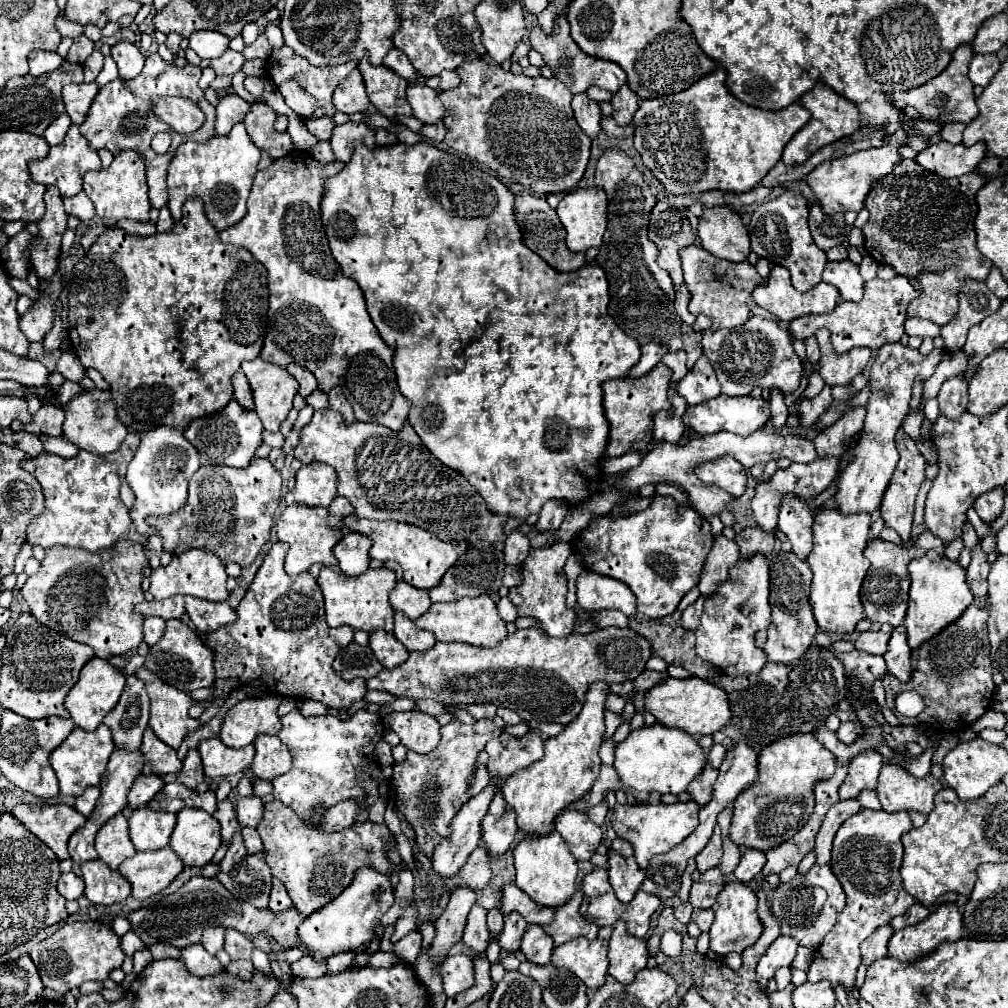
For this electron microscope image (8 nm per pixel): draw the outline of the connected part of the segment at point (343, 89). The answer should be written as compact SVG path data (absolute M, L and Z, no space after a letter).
M358 68L354 70L354 74L346 76L338 84L338 88L334 92L334 104L336 104L336 110L346 112L346 114L366 112L370 108L370 100L366 96L362 74Z

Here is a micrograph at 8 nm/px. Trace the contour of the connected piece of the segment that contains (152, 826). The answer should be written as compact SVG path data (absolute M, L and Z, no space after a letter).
M142 806L130 814L128 824L136 850L158 850L168 846L168 840L176 826L176 814L160 810L156 812L148 806Z

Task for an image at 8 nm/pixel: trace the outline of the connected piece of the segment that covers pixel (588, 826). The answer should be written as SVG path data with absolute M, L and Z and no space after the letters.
M580 810L560 812L556 818L556 832L568 842L568 848L576 860L590 860L602 840L600 826L596 826L588 814Z

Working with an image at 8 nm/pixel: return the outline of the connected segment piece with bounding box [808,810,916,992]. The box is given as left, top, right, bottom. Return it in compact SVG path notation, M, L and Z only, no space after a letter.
M862 810L848 818L834 838L834 850L830 868L840 880L848 900L840 912L834 928L826 934L820 956L808 970L808 982L828 980L834 988L842 986L852 992L856 986L856 972L860 966L860 944L878 928L888 924L894 916L902 916L916 900L904 890L900 878L902 864L902 834L912 828L908 812L886 812L886 810Z

